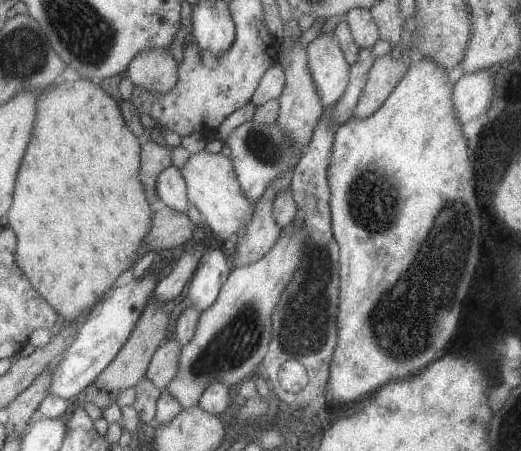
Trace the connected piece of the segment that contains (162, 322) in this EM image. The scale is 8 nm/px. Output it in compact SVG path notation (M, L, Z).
M153 295L131 332L128 342L119 350L116 358L110 361L110 364L97 376L96 380L90 383L84 392L78 396L78 403L82 405L85 402L93 402L98 408L105 409L112 403L116 404L118 394L122 390L135 387L139 381L146 378L150 361L158 347L163 344L162 340L166 338L166 331L168 324L170 324L170 318L168 318L170 306L158 303Z

